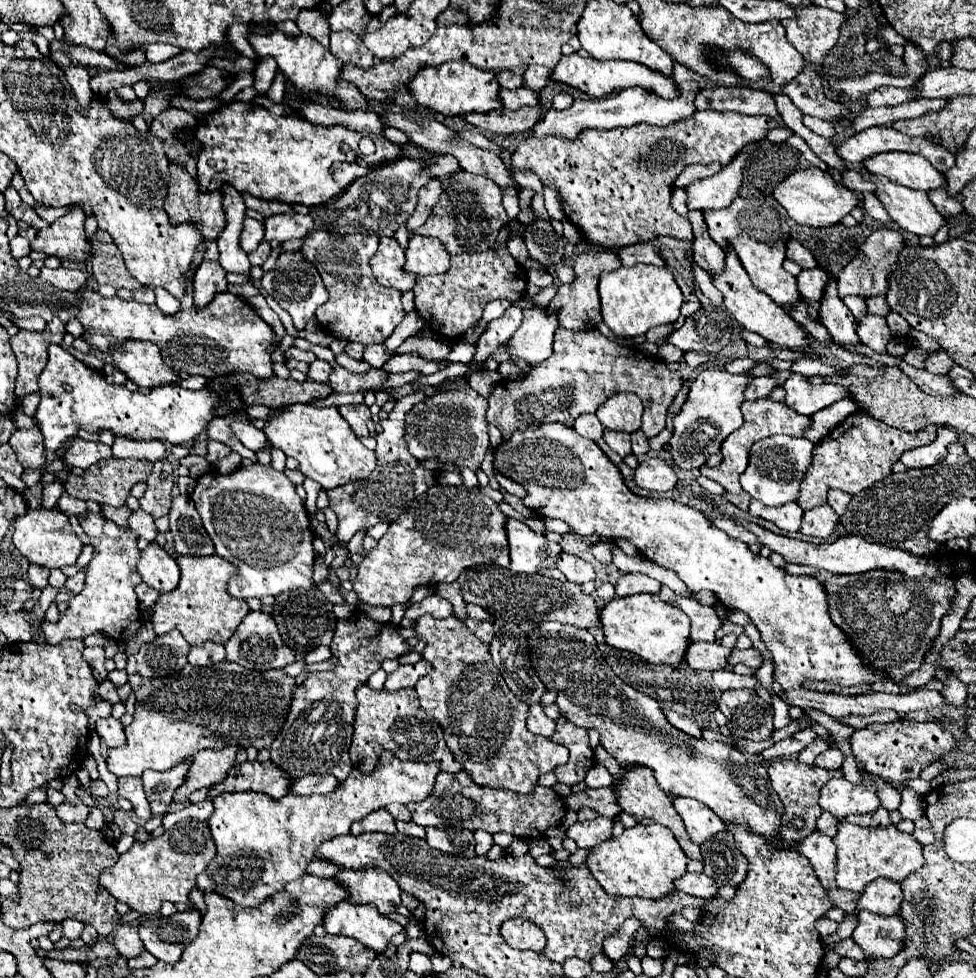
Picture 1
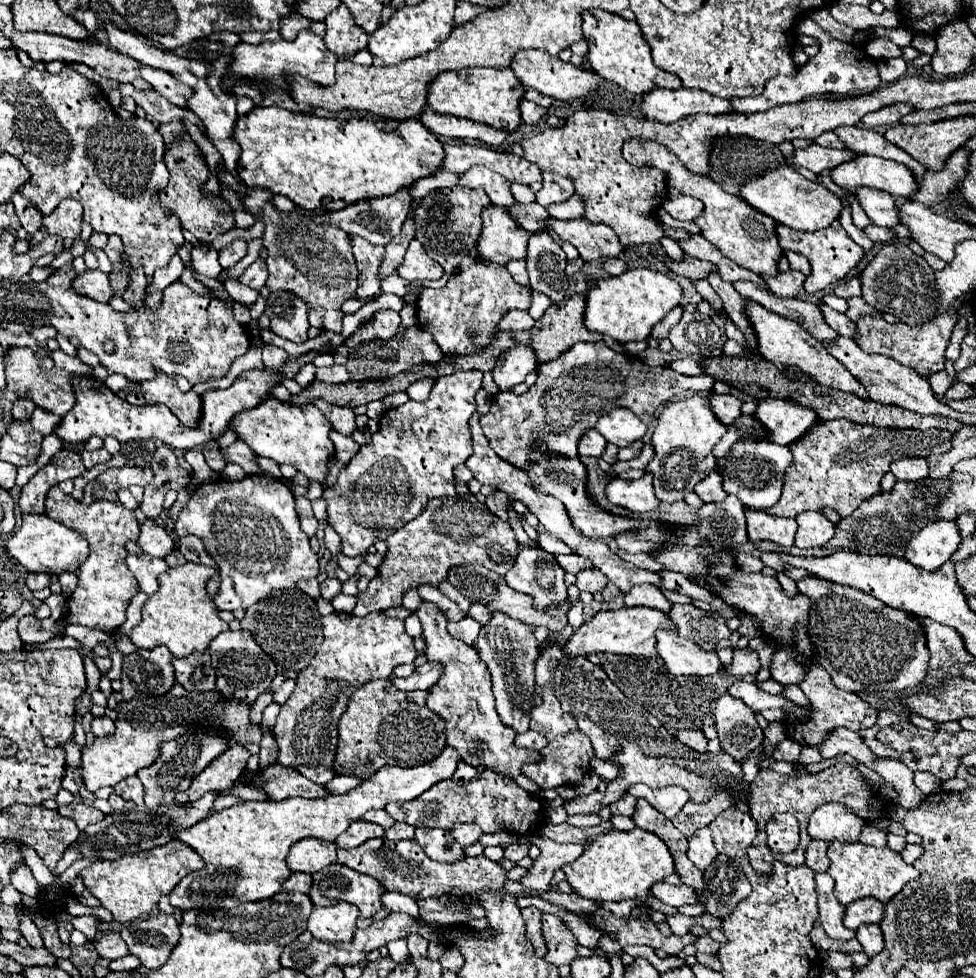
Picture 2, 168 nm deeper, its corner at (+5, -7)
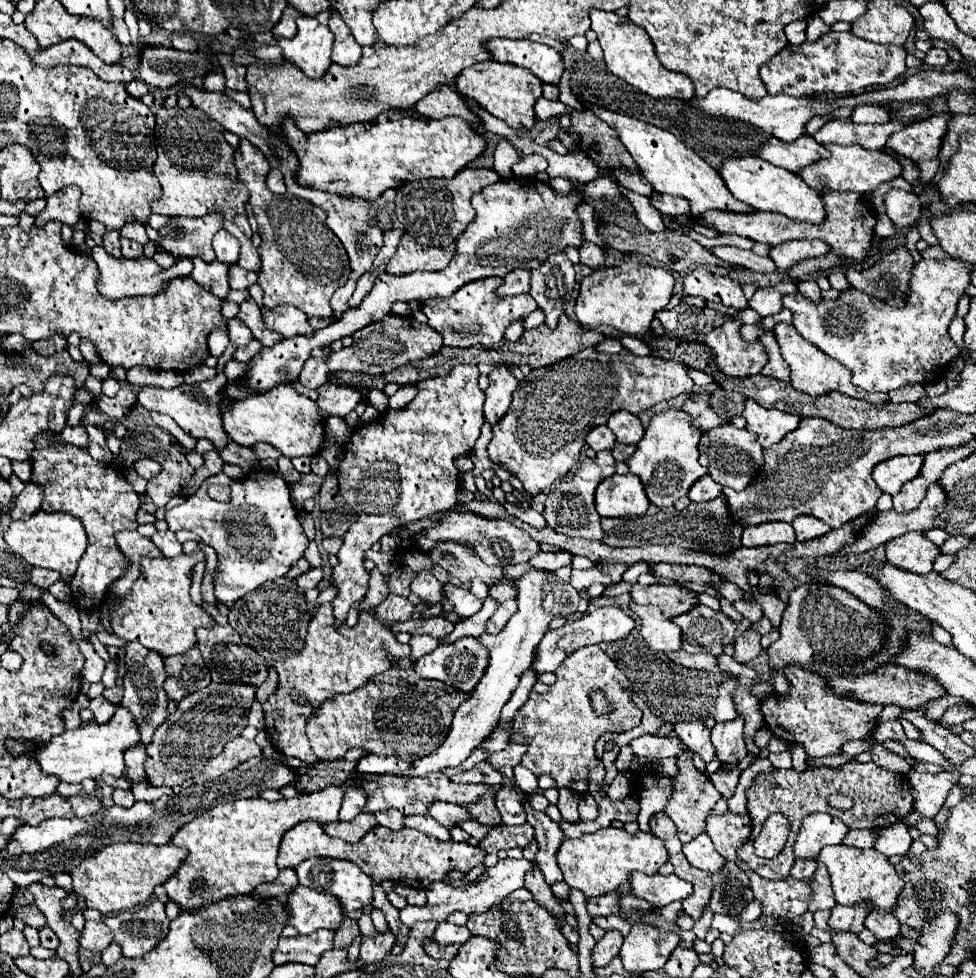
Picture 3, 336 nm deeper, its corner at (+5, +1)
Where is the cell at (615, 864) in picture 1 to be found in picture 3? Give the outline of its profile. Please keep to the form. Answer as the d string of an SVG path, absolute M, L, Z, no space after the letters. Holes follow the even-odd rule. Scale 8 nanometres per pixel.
M601 828L597 832L585 832L579 838L563 838L559 850L557 850L557 864L563 872L565 882L571 888L579 888L587 898L591 896L601 896L607 892L617 890L621 884L629 882L629 872L639 870L645 874L655 874L663 864L667 862L667 852L661 844L661 840L655 834L647 834L647 832L637 832L637 834L629 834L627 830L617 830L617 828Z

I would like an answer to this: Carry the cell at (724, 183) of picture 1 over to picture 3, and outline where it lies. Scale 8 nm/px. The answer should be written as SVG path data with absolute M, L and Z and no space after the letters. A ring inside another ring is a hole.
M659 194L657 198L651 198L651 206L655 206L661 214L667 214L667 216L679 216L689 212L687 200L679 196L667 196L667 194Z

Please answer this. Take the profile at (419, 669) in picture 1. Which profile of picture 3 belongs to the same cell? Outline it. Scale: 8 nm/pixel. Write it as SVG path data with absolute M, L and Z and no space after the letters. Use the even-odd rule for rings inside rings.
M473 636L459 638L453 644L441 644L437 650L421 656L414 664L415 672L422 678L441 680L461 692L471 692L475 684L483 678L483 672L487 670L487 648L477 642Z

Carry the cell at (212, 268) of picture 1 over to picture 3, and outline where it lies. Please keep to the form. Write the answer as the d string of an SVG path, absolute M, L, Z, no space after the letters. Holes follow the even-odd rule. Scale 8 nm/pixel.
M211 212L211 216L203 218L177 216L171 220L175 220L175 226L171 226L167 234L165 226L159 228L159 248L181 248L181 256L201 258L205 262L215 260L211 238L223 226L223 216L219 216L219 212Z

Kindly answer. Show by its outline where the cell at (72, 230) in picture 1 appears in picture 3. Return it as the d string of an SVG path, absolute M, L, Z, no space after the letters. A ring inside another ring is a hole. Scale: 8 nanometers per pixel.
M67 186L63 190L59 190L57 194L47 196L45 208L35 216L35 224L43 226L49 220L59 220L63 224L75 226L77 220L81 218L79 198L81 198L79 186Z

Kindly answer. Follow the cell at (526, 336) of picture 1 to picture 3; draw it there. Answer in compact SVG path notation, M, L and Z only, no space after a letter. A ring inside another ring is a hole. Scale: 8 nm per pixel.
M497 368L489 374L489 388L485 390L485 420L495 426L503 414L507 414L507 408L511 404L511 394L517 388L517 378L507 368Z

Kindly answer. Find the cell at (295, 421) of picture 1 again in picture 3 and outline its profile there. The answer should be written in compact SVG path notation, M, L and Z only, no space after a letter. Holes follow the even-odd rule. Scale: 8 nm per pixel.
M279 384L263 396L247 396L239 404L231 404L223 414L223 428L239 446L255 446L267 442L283 452L287 458L315 456L323 440L323 418L317 414L317 404L299 394L291 384Z

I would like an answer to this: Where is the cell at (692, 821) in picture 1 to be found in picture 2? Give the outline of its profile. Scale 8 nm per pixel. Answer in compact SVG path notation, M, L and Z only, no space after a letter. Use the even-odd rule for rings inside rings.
M709 826L699 828L699 832L695 832L695 836L689 838L687 856L689 856L689 860L691 860L699 870L705 870L705 868L713 862L713 858L715 858L717 854L719 854L719 852L717 852L715 846L713 846L711 828L709 828Z

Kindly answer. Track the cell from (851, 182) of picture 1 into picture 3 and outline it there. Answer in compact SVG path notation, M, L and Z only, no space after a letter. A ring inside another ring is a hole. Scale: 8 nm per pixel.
M893 188L887 194L885 208L887 208L887 216L895 224L895 228L911 228L917 224L917 220L921 216L919 196L915 196L913 192L897 190L897 188Z

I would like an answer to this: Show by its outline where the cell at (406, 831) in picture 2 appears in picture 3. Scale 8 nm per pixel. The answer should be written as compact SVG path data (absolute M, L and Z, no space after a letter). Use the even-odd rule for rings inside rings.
M383 810L383 812L375 812L375 820L377 824L391 828L391 830L401 830L403 828L403 814L399 810Z

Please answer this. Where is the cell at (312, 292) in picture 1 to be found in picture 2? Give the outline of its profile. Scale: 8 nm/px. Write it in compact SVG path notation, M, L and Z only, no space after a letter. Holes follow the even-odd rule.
M271 292L267 296L265 314L271 318L271 330L281 338L297 344L305 342L309 328L307 312L307 302L291 296L291 292Z

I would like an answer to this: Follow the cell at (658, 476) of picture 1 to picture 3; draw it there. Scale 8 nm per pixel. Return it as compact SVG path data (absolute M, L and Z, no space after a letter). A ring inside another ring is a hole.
M613 474L599 484L595 492L595 506L599 516L623 518L645 514L649 500L645 496L641 480L635 474Z

